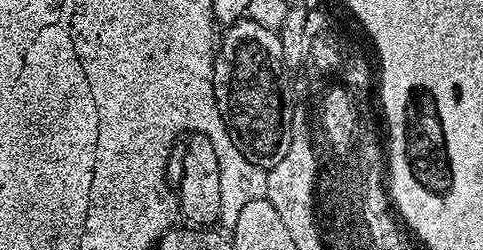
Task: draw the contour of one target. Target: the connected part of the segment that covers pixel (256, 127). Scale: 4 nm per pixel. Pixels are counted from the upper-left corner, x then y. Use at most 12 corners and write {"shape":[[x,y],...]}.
{"shape":[[221,32],[214,96],[252,165],[288,154],[292,71],[279,32]]}

